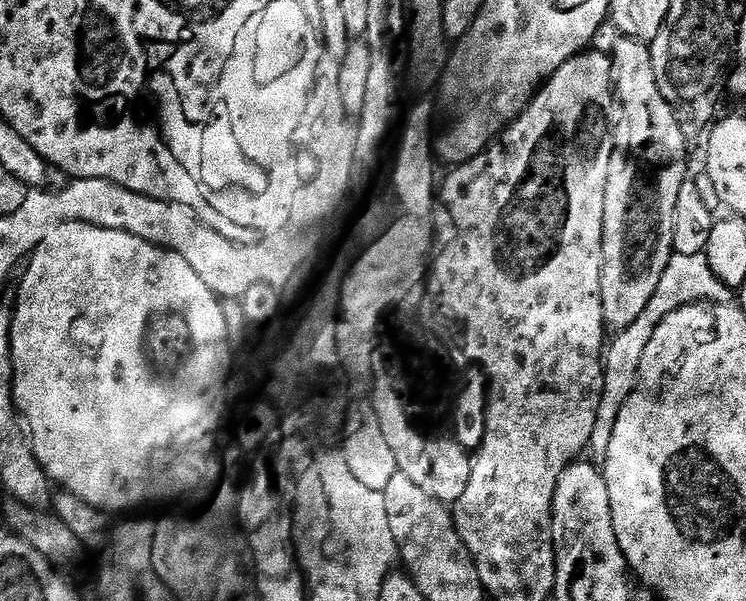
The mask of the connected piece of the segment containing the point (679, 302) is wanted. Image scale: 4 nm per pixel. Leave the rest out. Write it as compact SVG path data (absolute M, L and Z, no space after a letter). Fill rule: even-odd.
M705 253L674 254L670 258L669 265L666 266L662 278L659 279L658 288L642 314L639 314L630 326L617 331L612 336L613 340L611 337L607 341L604 350L602 406L598 406L598 418L594 421L594 434L590 434L588 443L588 452L593 461L604 461L606 450L610 450L610 437L614 435L614 422L618 422L618 413L622 410L626 398L630 398L630 394L636 389L638 370L642 366L642 354L646 354L646 346L650 343L650 338L654 338L654 330L658 330L658 326L662 326L662 322L670 314L674 314L674 310L697 302L720 302L727 297L724 295L729 295L729 292L728 285L717 276Z

